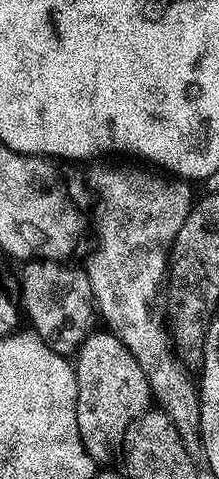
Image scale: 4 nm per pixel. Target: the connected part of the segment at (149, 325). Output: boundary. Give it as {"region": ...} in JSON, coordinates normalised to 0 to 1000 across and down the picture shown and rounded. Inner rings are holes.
{"region":[[[635,347],[653,351],[470,351],[457,359],[434,359],[416,367],[416,384],[434,390],[434,409],[452,420],[434,426],[434,484],[452,491],[452,511],[434,518],[434,528],[402,539],[388,549],[388,566],[406,580],[406,597],[425,597],[425,622],[434,624],[434,647],[457,670],[479,674],[484,691],[516,695],[562,720],[589,731],[589,739],[607,739],[607,747],[626,747],[626,756],[644,764],[644,772],[662,772],[662,789],[689,808],[694,837],[717,846],[721,858],[749,860],[772,873],[772,881],[790,881],[790,889],[808,889],[808,906],[826,914],[826,931],[845,931],[845,948],[863,948],[863,956],[881,956],[909,965],[927,960],[927,916],[918,914],[918,848],[909,846],[909,814],[895,795],[872,793],[872,785],[854,779],[854,768],[831,760],[822,745],[795,735],[776,714],[767,691],[740,674],[708,670],[708,651],[689,645],[689,624],[708,616],[731,616],[735,595],[749,591],[763,568],[763,547],[781,532],[781,516],[808,497],[808,480],[826,480],[826,472],[845,472],[845,455],[872,443],[881,424],[881,407],[872,409],[877,386],[858,378],[785,372],[776,365],[749,363],[726,355],[694,355],[671,347]]]}

